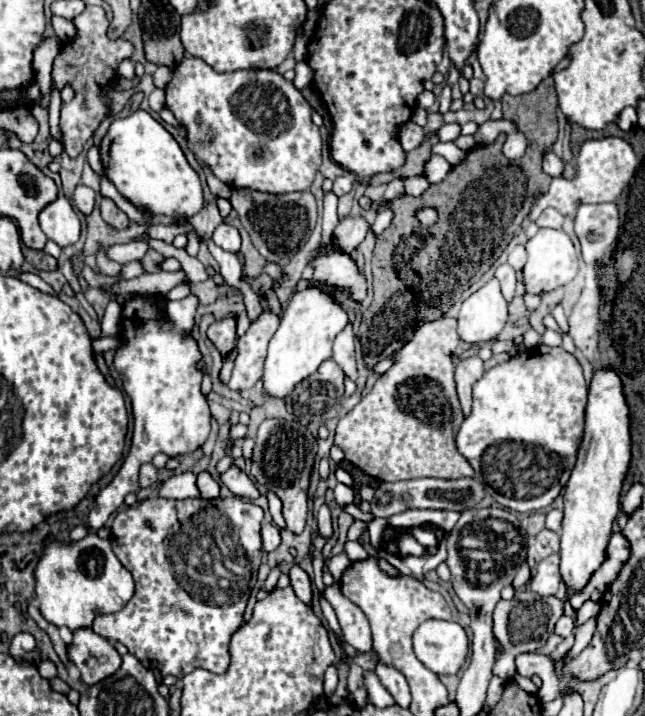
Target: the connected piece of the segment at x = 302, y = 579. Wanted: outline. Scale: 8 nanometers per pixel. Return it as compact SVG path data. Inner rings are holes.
M294 566L294 568L288 572L288 576L290 576L290 586L292 586L292 590L296 592L296 596L298 596L304 604L310 604L310 600L312 600L312 584L310 584L308 574L306 574L300 566Z

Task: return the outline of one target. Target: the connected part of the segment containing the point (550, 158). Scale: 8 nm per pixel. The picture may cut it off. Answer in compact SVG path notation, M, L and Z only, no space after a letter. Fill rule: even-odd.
M546 148L542 156L542 170L550 176L560 176L564 170L564 162L550 148Z

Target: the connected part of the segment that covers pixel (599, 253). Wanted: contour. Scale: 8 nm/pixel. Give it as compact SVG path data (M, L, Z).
M614 202L600 203L598 206L590 206L590 204L582 204L576 212L576 236L582 244L582 256L586 260L586 264L598 264L612 248L612 244L618 238L618 230L620 230L620 214L618 214L618 206Z

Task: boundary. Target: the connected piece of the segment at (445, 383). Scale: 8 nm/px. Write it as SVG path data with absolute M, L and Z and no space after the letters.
M448 316L422 324L414 338L396 352L394 366L376 380L370 394L338 422L334 442L368 476L384 482L420 476L444 480L474 478L472 466L460 456L454 442L464 420L450 358L460 342L456 328L458 322Z

